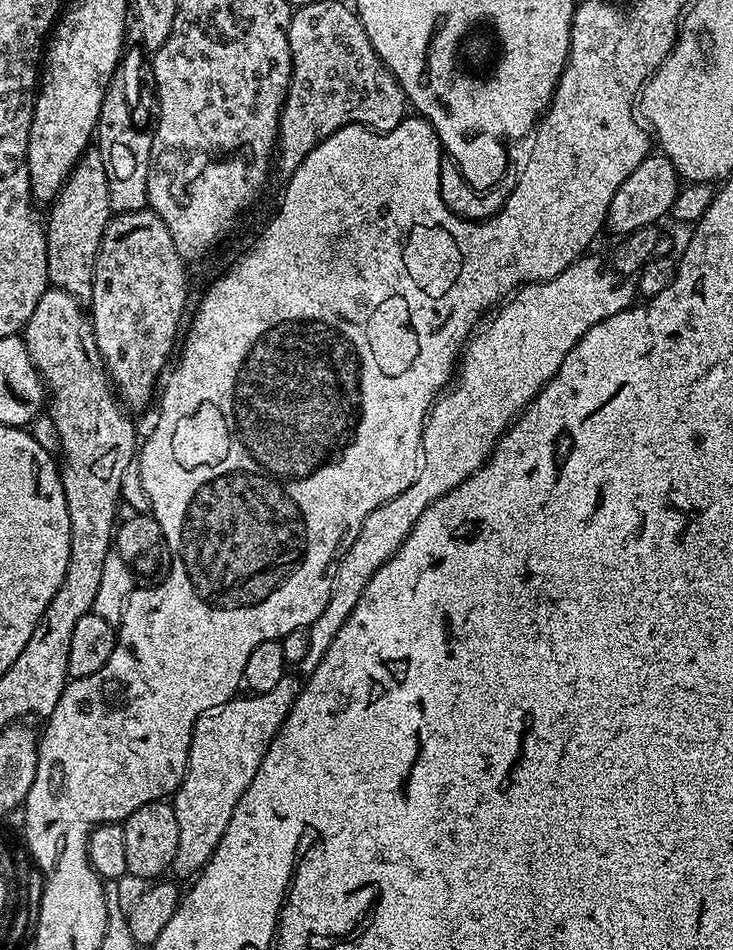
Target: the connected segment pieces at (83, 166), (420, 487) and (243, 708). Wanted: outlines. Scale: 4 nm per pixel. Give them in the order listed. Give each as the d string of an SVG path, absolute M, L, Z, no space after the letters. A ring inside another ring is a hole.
M89 150L80 155L80 161L72 168L66 183L60 187L60 193L51 201L52 214L46 218L46 270L48 282L53 288L69 292L81 302L92 299L92 283L96 277L96 259L100 253L100 243L108 221L114 213L110 206L110 186L106 186L106 166L102 166L102 154L98 150Z
M592 255L581 256L554 278L517 288L495 309L493 320L488 325L485 323L465 344L450 387L437 396L424 421L420 475L398 498L390 498L390 502L378 506L362 522L354 546L340 557L332 576L330 602L326 602L326 610L308 629L310 650L306 650L306 658L298 665L301 673L313 672L318 662L322 662L330 642L334 642L334 634L350 618L350 610L354 610L362 590L398 546L406 542L422 510L487 464L501 436L546 382L554 378L558 366L562 366L562 358L574 350L578 338L590 326L598 326L598 322L633 307L638 296L633 281L613 270L609 261L607 264L602 257Z
M286 672L273 690L250 694L248 698L233 697L221 707L214 707L196 719L195 726L192 728L191 748L188 751L187 774L180 783L179 790L173 793L171 801L179 830L179 849L175 851L172 859L171 875L186 880L193 879L199 875L205 862L212 857L213 850L217 848L226 826L229 825L234 807L253 781L270 742L275 738L277 730L281 728L282 722L287 718L289 710L303 688L301 677L297 673L294 674Z

